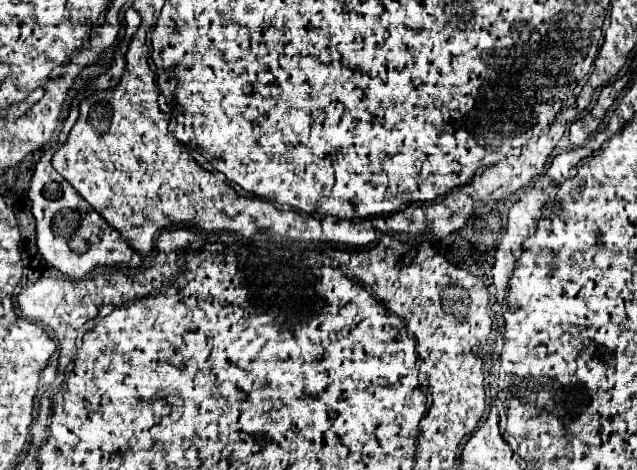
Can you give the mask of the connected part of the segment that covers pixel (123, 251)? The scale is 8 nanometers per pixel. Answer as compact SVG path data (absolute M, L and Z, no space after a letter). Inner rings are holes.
M57 145L47 149L45 155L39 159L35 167L35 175L31 179L31 187L29 187L31 211L37 221L37 247L43 259L47 261L47 265L75 279L89 275L97 267L111 267L119 263L127 265L129 269L139 269L141 257L129 247L129 243L125 243L117 235L113 227L109 227L109 223L105 223L105 219L97 211L93 211L91 207L85 207L85 209L73 207L73 187L69 187L69 183L65 183L65 179L59 177L51 165L51 155L55 151L57 151ZM73 235L81 235L87 241L89 249L83 255L75 255L73 249L69 247L69 239Z

